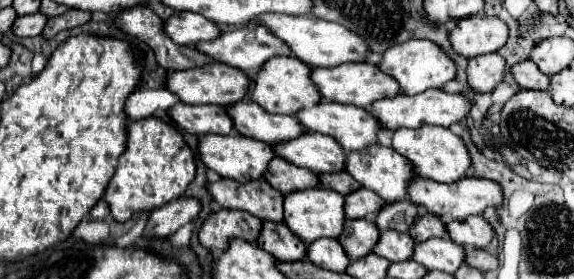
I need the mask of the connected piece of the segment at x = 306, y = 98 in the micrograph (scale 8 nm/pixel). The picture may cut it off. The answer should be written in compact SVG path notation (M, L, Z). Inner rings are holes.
M274 57L262 65L262 69L252 77L254 89L250 89L250 99L256 101L268 113L296 115L306 105L316 105L322 95L310 81L310 67L294 57Z

